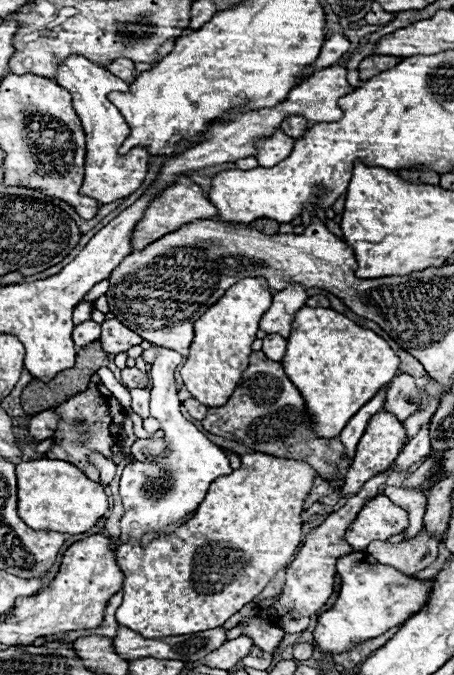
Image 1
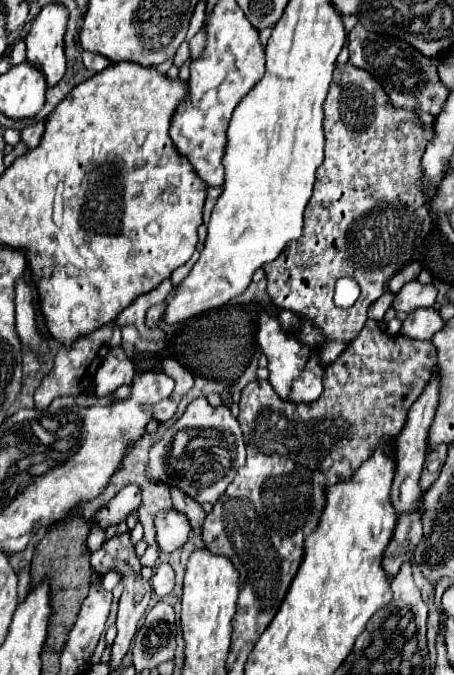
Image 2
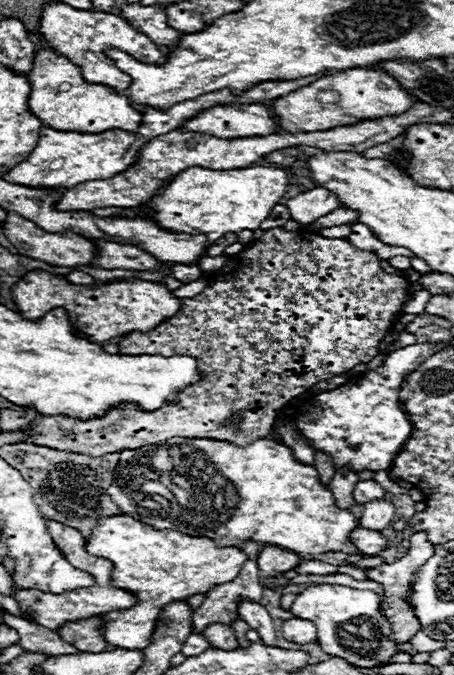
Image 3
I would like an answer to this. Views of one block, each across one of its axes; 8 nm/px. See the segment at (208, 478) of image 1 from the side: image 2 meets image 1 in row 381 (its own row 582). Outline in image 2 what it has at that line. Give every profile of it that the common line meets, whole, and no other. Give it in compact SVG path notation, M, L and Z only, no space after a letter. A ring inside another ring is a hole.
M170 564L156 566L150 584L152 584L152 590L158 598L168 596L174 590L174 570L172 570L172 566Z

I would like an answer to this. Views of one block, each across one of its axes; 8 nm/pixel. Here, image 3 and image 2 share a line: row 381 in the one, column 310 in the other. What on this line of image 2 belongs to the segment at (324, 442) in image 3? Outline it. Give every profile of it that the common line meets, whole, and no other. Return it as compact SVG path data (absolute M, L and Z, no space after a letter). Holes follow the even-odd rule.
M262 312L260 314L260 328L258 328L258 344L262 348L262 352L268 356L270 364L270 384L274 388L274 392L288 402L296 402L296 404L310 404L314 400L320 398L322 394L322 374L324 368L318 362L318 352L310 350L308 346L302 346L294 336L282 334L276 316Z

